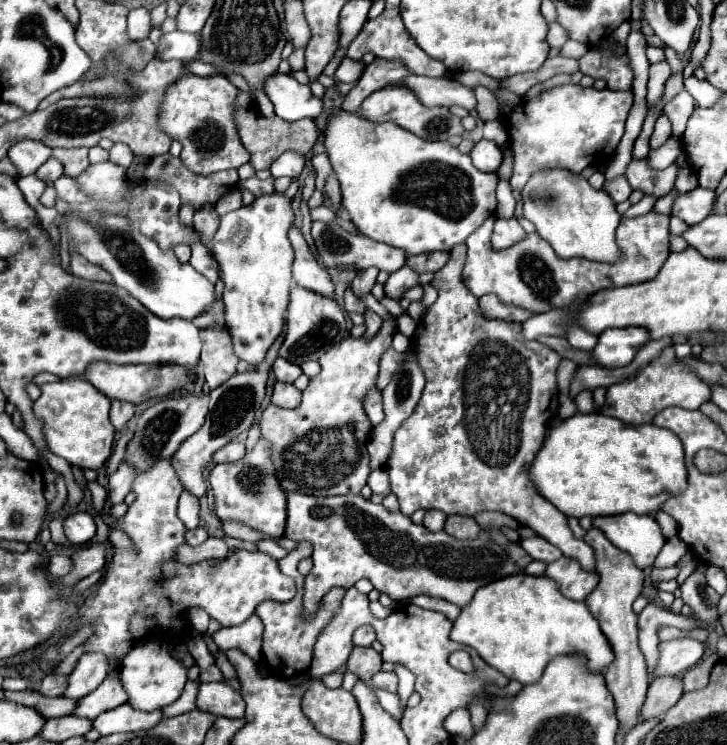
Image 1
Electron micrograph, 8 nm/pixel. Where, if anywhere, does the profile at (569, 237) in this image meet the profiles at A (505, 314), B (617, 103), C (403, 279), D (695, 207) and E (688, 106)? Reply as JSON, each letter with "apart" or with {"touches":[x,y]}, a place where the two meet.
{"A":"apart","B":{"touches":[549,169]},"C":"apart","D":"apart","E":"apart"}

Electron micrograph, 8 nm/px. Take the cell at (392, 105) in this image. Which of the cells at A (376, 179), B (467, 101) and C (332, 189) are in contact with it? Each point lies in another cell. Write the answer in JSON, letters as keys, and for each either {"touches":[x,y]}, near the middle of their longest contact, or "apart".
{"A":{"touches":[400,126]},"B":{"touches":[420,100]},"C":"apart"}

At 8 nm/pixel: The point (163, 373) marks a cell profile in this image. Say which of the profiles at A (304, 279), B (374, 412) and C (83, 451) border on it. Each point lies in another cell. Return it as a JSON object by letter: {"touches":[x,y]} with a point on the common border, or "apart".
{"A":"apart","B":"apart","C":{"touches":[96,388]}}

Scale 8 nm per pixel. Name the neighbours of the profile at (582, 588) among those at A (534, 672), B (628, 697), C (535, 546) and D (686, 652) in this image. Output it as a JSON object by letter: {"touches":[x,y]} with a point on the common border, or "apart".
{"A":{"touches":[560,592]},"B":{"touches":[595,587]},"C":{"touches":[555,560]},"D":"apart"}

